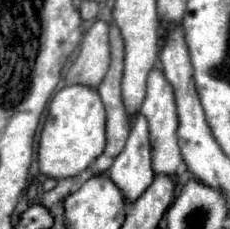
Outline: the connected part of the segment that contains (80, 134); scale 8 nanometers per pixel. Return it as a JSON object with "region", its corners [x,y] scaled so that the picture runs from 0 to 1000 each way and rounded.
{"region":[[[300,371],[239,406],[170,607],[170,747],[196,773],[283,782],[361,755],[457,651],[448,441],[396,380]]]}

